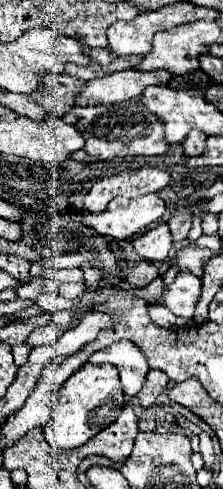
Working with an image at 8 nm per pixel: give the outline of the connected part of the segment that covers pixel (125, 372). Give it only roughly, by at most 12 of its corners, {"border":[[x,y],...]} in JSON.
{"border":[[118,341],[92,353],[94,365],[112,363],[124,393],[142,389],[150,371],[142,349]]}

